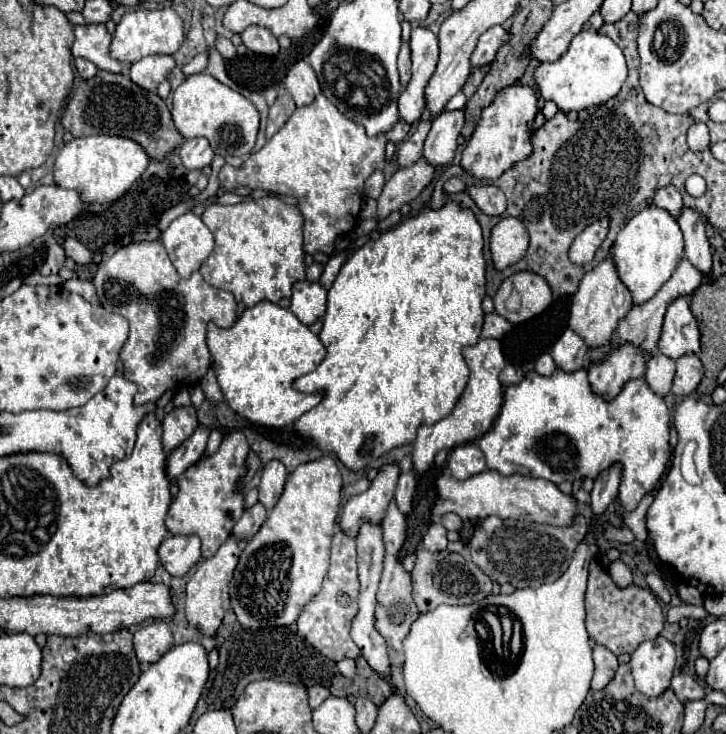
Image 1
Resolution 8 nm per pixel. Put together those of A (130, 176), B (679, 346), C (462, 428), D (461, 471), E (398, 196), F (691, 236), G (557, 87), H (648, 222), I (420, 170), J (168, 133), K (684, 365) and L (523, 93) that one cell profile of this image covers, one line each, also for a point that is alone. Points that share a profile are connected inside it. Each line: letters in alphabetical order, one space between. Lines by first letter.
A
B
C
D
E I
F
G
H
J
K
L

